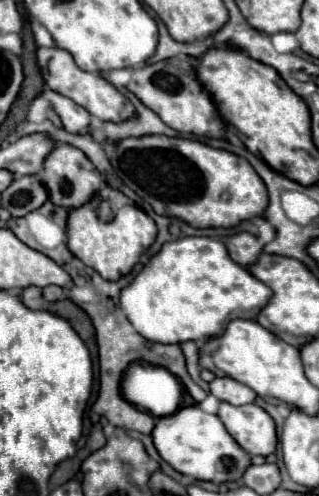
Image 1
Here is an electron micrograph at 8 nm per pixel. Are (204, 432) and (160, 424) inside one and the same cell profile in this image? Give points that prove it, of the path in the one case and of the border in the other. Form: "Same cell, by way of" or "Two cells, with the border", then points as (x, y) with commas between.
Same cell, by way of (182, 428)

